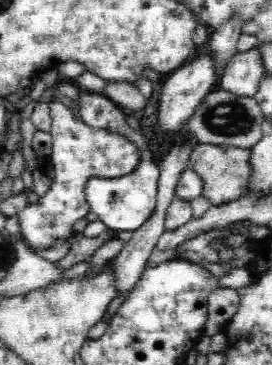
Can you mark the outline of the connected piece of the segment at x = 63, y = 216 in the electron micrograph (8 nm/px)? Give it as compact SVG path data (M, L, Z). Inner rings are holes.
M52 99L49 102L49 110L51 112L51 120L54 120L54 126L51 126L51 137L53 140L52 154L50 154L50 162L54 166L54 178L50 180L50 190L44 198L39 198L37 203L30 203L30 206L24 207L24 210L18 212L18 222L20 223L20 230L25 242L31 248L38 248L46 250L51 246L56 246L61 242L70 240L74 234L72 232L72 224L80 218L86 217L90 212L90 203L86 199L85 185L88 179L115 179L121 176L130 174L138 166L140 162L140 155L138 147L132 144L129 140L122 138L115 132L108 132L107 130L96 130L88 126L82 120L74 118L74 114L70 112L70 107L67 107L57 99Z

